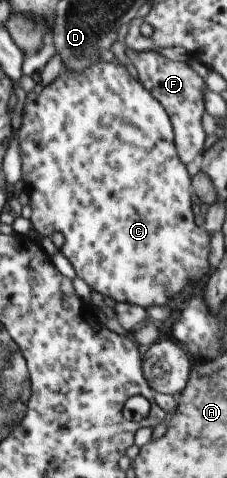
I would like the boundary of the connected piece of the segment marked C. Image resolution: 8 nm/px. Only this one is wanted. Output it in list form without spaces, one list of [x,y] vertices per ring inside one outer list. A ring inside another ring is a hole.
[[[116,59],[111,62],[98,60],[83,72],[66,72],[61,69],[58,79],[44,86],[40,93],[27,92],[21,117],[21,125],[16,133],[21,153],[21,179],[29,196],[31,227],[40,236],[50,236],[54,231],[62,233],[63,243],[59,252],[72,265],[76,278],[80,278],[91,291],[103,297],[111,297],[116,302],[138,305],[143,310],[150,305],[166,305],[174,295],[190,288],[208,271],[209,239],[208,232],[194,225],[192,217],[192,199],[190,199],[190,177],[177,155],[174,139],[174,127],[170,115],[139,81],[133,80],[124,66]]]

